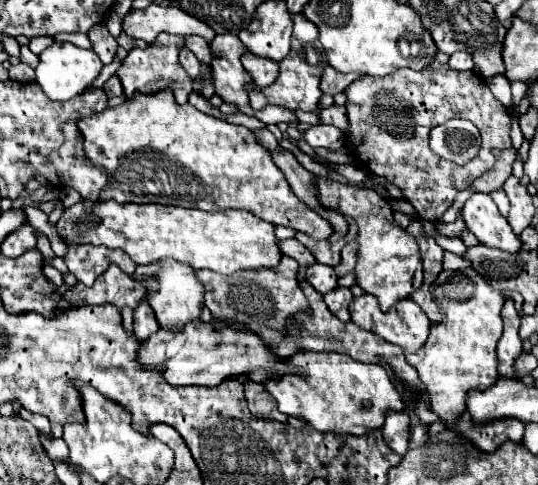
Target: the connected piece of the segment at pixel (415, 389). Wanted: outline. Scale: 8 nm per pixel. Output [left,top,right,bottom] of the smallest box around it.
[284,281,424,397]

